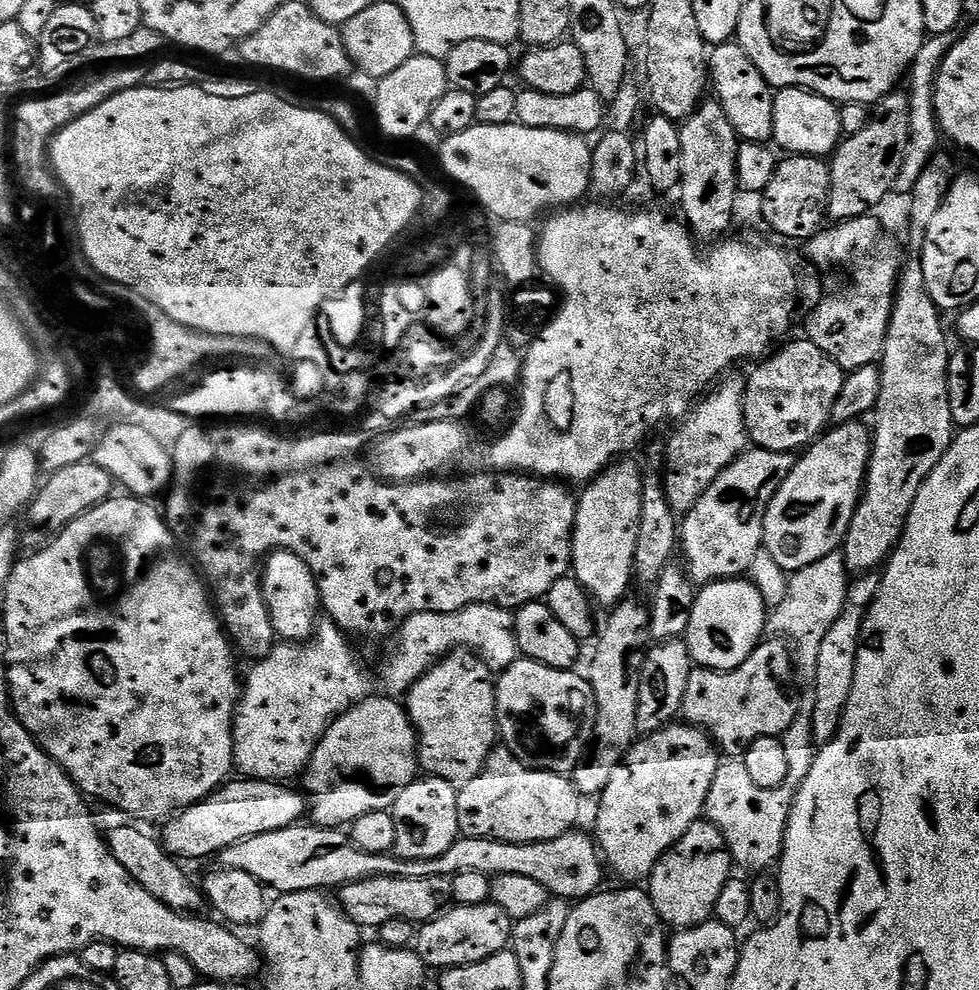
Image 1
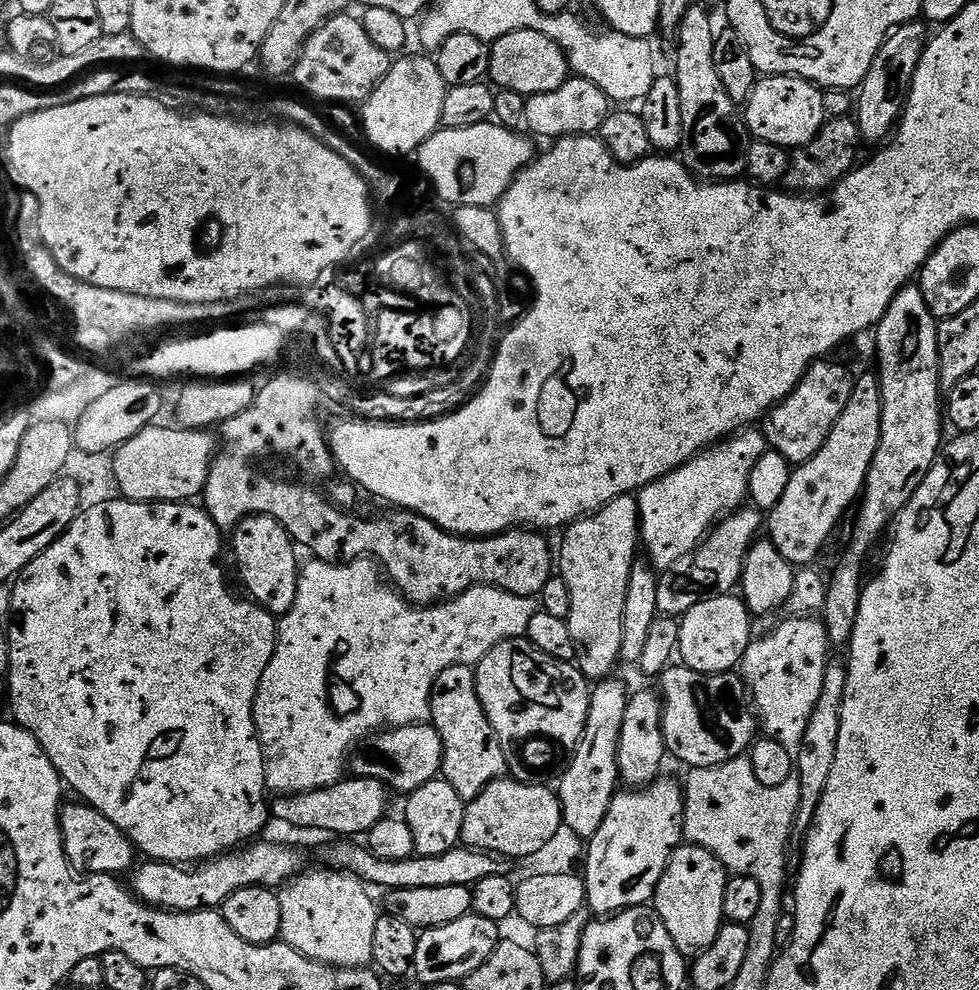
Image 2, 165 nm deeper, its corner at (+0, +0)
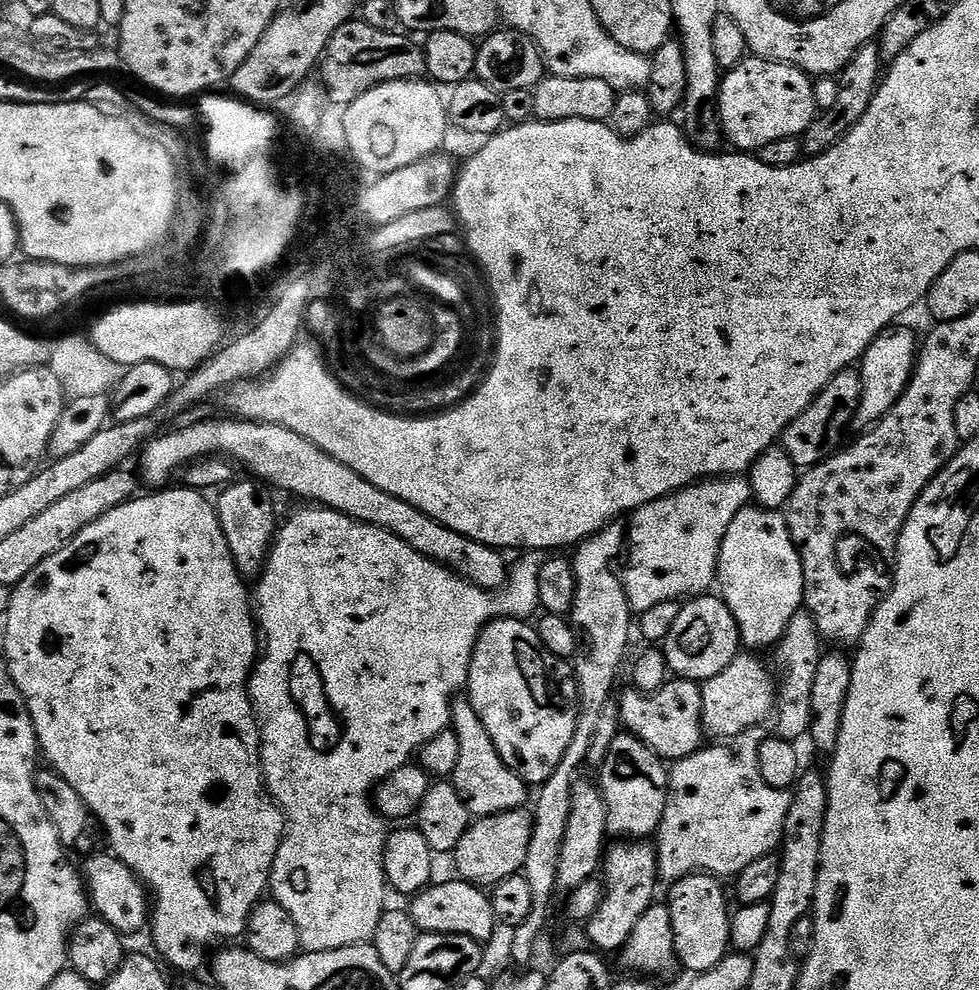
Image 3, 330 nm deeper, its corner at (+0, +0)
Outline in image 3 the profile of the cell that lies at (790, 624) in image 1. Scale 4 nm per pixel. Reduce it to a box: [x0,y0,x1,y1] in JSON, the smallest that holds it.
[700,654,778,742]

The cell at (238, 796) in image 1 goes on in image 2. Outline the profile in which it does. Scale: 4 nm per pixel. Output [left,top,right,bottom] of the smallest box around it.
[274,778,390,838]

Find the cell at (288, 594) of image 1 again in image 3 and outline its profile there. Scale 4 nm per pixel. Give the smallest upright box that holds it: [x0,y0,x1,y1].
[214,478,278,578]

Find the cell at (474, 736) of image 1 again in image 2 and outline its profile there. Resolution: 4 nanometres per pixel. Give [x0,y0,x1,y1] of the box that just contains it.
[430,664,508,802]

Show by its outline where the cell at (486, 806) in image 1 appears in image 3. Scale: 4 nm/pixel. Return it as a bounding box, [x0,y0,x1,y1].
[454,808,533,886]

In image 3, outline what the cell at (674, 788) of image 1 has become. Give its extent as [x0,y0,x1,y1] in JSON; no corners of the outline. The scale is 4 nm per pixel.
[586,842,658,953]

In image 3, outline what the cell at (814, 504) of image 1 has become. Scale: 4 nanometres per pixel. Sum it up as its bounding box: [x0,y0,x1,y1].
[854,326,918,430]

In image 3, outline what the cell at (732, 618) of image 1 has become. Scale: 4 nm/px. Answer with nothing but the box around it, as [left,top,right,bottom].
[662,594,741,682]

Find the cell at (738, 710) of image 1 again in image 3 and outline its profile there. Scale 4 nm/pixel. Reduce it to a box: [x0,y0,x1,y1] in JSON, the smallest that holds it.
[618,678,706,762]

